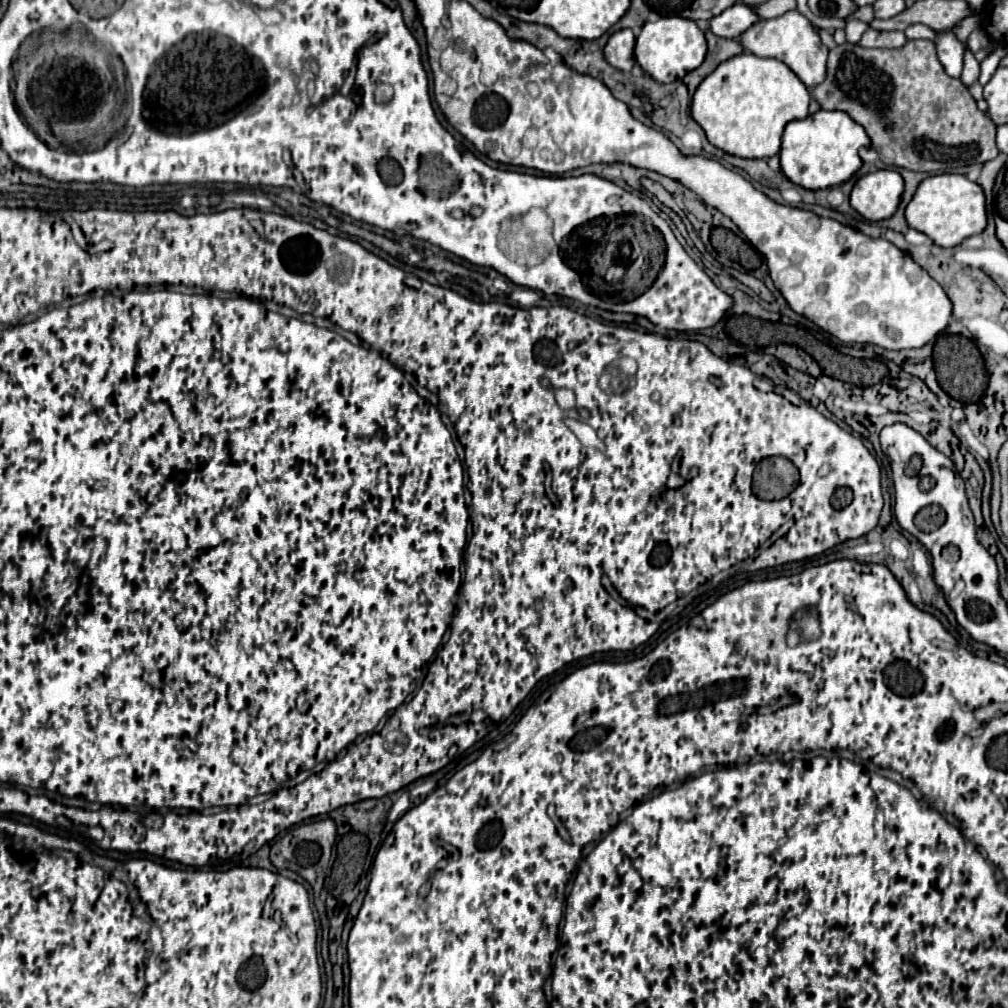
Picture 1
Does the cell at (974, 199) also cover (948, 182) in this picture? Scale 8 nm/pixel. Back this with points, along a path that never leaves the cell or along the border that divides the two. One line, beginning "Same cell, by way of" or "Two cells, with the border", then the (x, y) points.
Same cell, by way of (956, 197)

